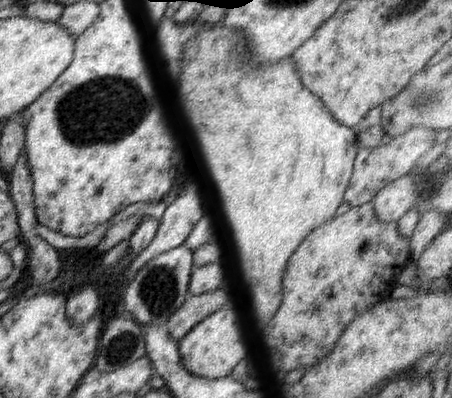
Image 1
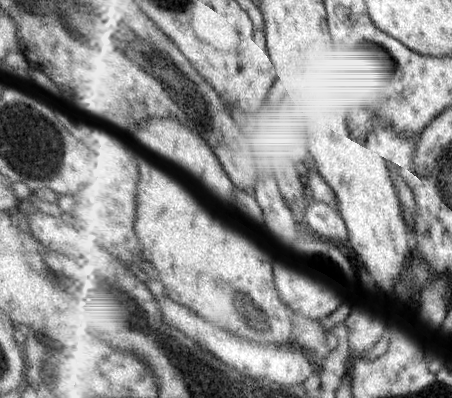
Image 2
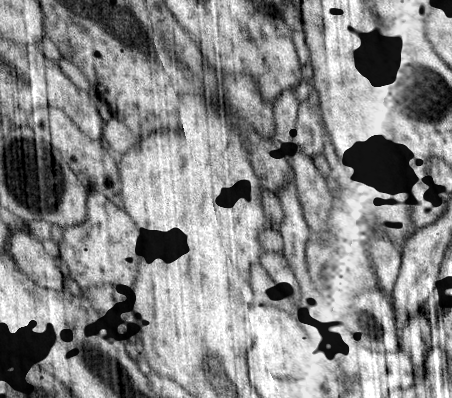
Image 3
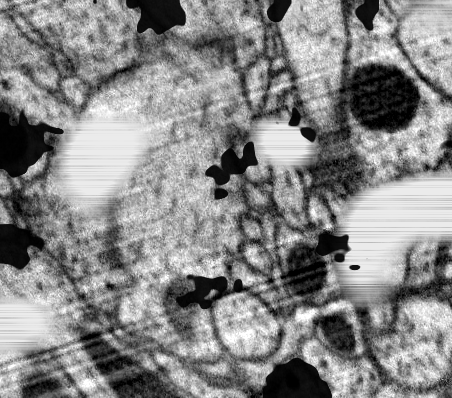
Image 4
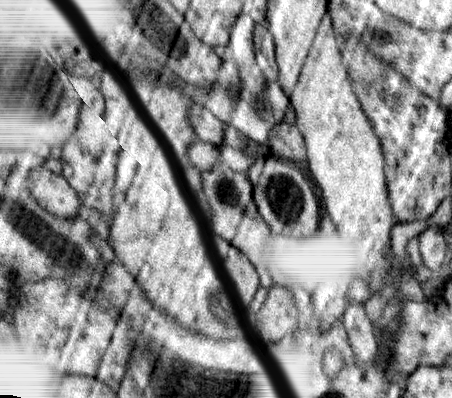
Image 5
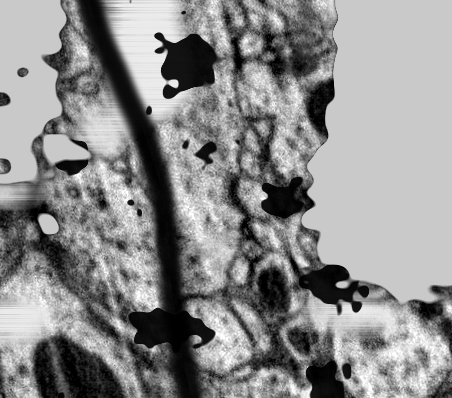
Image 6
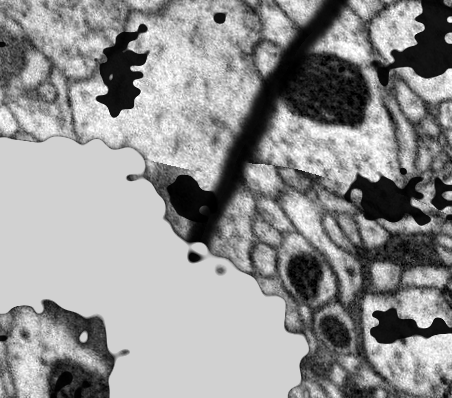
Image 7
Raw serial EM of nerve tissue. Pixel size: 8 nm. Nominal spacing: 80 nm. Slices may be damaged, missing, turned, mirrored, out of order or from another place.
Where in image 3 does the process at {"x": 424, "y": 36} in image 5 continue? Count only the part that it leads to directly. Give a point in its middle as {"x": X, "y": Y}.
{"x": 441, "y": 117}

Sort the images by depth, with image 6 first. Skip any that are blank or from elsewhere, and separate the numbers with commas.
6, 7, 1, 4, 3, 2, 5

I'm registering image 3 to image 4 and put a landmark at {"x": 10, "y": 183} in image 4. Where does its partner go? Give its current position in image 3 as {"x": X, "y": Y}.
{"x": 47, "y": 226}

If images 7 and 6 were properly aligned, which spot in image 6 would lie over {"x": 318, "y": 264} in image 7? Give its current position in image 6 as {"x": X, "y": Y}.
{"x": 291, "y": 272}

